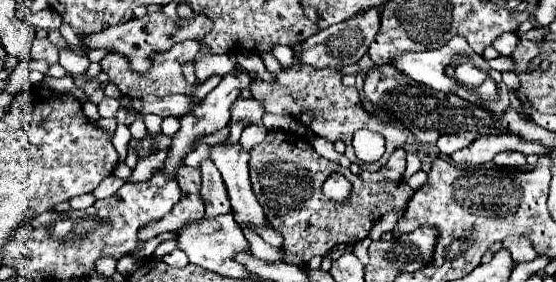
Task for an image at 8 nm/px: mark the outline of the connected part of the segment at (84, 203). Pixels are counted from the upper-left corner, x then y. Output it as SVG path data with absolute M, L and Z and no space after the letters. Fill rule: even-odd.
M86 193L86 195L80 195L80 197L70 199L68 203L70 203L72 209L86 209L86 207L90 207L94 201L96 201L96 197L94 197L92 193Z

